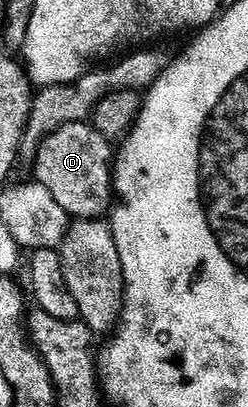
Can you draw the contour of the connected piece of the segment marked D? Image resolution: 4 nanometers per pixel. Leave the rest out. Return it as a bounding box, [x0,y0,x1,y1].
[33,122,114,220]

